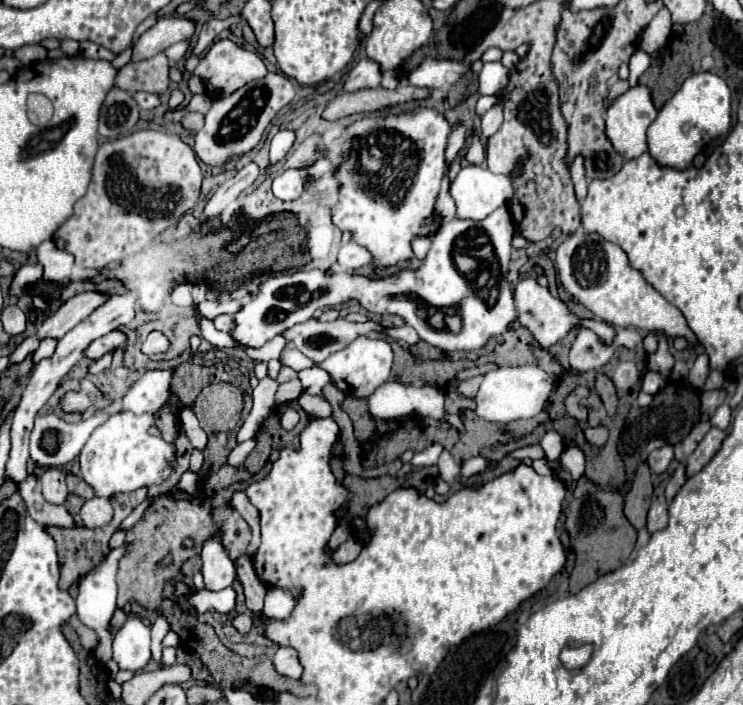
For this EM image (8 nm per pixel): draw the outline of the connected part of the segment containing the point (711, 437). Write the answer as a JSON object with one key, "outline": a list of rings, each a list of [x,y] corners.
{"outline":[[[711,428],[705,438],[699,442],[699,446],[695,448],[695,452],[687,458],[687,476],[697,474],[721,448],[723,440],[725,440],[727,432],[721,428]]]}

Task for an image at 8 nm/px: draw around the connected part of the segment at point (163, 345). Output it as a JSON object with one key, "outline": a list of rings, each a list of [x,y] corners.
{"outline":[[[151,332],[149,336],[147,336],[147,340],[143,342],[143,346],[141,346],[141,350],[145,352],[145,354],[157,354],[157,352],[165,352],[169,348],[169,340],[161,334],[161,332]]]}

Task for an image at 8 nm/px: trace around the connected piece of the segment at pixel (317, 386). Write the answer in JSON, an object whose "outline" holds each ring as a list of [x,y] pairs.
{"outline":[[[319,366],[305,368],[305,370],[297,372],[297,378],[301,380],[301,384],[303,384],[303,388],[305,388],[307,394],[317,394],[317,396],[323,396],[321,388],[331,380],[331,376],[327,374],[327,370],[323,370]]]}

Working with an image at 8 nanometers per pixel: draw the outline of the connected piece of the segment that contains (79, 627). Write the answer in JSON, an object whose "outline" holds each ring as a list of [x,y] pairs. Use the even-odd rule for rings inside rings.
{"outline":[[[77,614],[71,616],[69,624],[71,624],[73,630],[77,632],[77,636],[79,636],[79,640],[81,640],[81,646],[83,646],[85,650],[93,650],[95,644],[97,644],[97,634],[95,634],[91,628],[87,628],[87,626],[77,618]]]}

